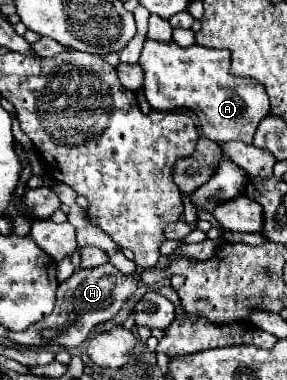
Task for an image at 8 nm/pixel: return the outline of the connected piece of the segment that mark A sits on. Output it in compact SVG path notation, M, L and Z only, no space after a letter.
M148 39L140 55L140 67L144 69L144 95L148 103L162 111L176 107L194 109L200 117L202 133L216 143L252 143L258 123L270 113L268 95L260 83L230 75L230 51L226 49L180 47L174 41L160 43Z

